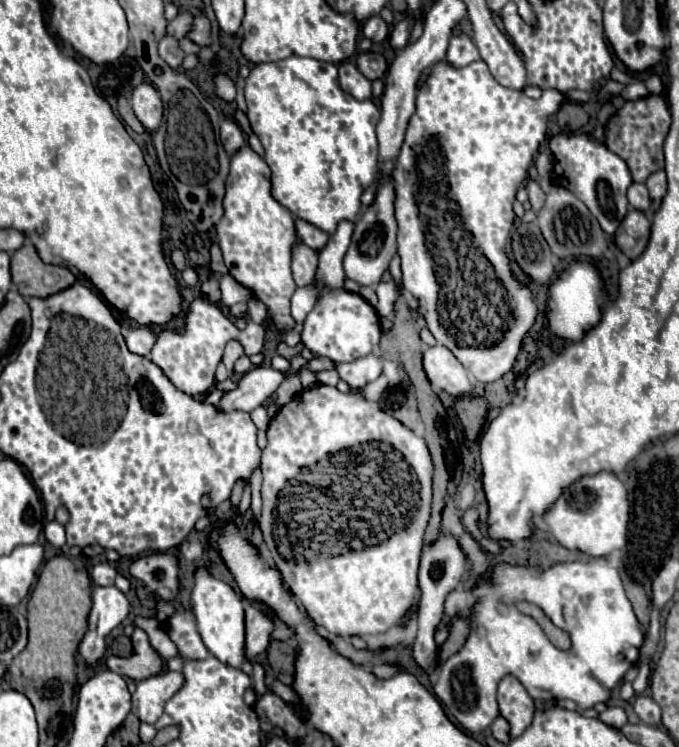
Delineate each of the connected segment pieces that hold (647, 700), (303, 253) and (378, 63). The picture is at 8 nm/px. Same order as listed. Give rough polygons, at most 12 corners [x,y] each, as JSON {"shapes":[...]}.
{"shapes":[[[648,695],[636,697],[634,711],[644,723],[660,725],[660,707]],[[306,245],[294,247],[292,273],[298,287],[316,281],[318,255]],[[374,51],[358,53],[356,67],[370,81],[384,79],[386,59]]]}

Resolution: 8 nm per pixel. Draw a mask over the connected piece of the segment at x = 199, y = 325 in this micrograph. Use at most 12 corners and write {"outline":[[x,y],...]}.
{"outline":[[196,299],[184,335],[162,331],[148,359],[202,399],[224,345],[246,343],[216,305]]}

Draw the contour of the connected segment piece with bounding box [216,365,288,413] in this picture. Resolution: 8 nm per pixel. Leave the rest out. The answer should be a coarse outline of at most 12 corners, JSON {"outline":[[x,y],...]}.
{"outline":[[252,367],[218,401],[220,411],[266,405],[288,371]]}

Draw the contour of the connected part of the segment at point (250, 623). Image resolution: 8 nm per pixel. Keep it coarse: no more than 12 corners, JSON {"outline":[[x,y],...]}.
{"outline":[[244,603],[248,659],[262,655],[274,629],[254,603]]}

